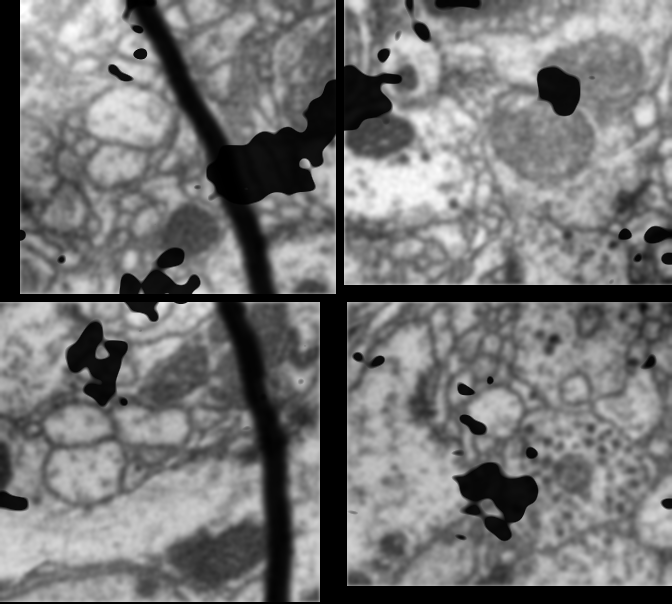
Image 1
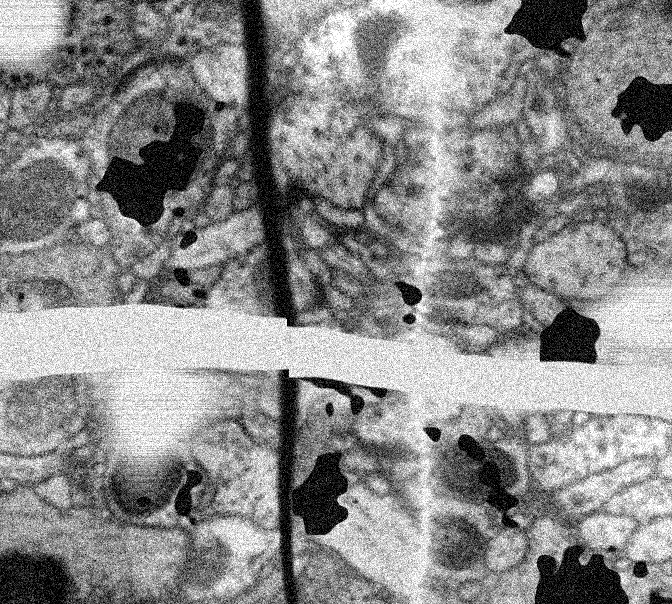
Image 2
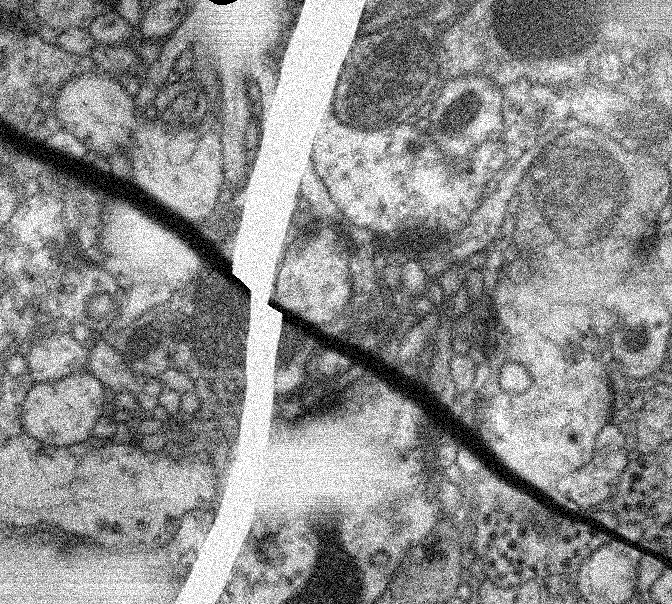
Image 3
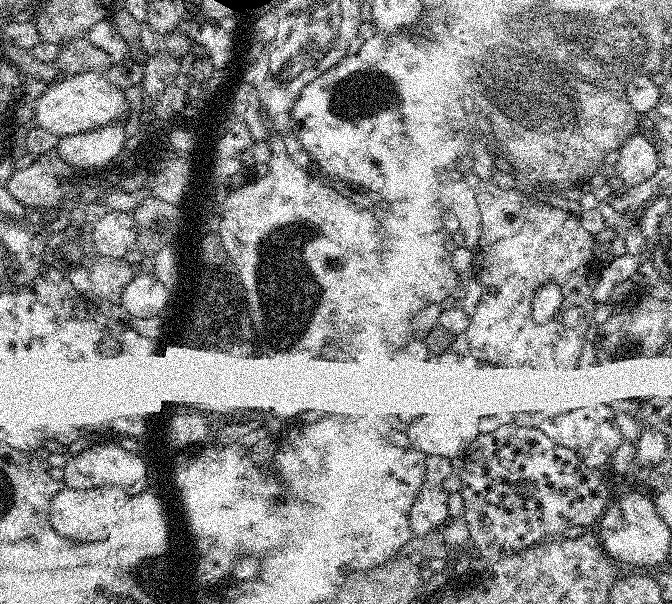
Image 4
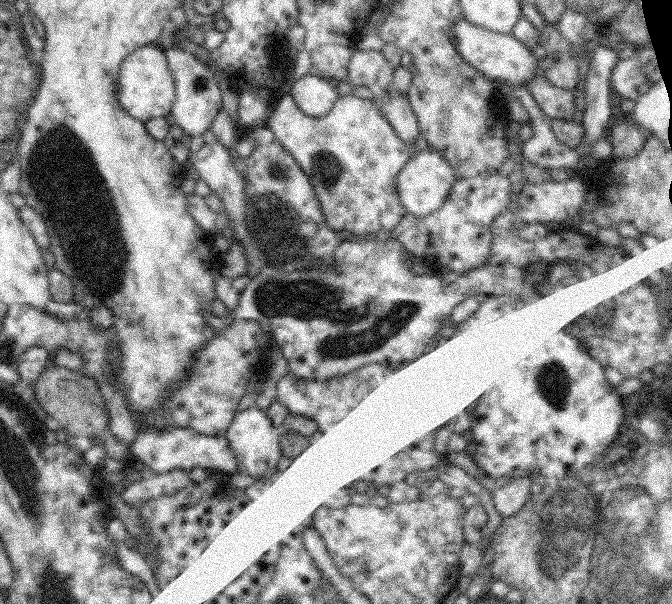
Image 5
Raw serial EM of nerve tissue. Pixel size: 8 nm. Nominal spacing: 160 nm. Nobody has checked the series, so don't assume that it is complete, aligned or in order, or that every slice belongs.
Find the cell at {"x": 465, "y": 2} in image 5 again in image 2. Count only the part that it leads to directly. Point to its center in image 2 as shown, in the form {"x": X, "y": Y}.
{"x": 368, "y": 529}

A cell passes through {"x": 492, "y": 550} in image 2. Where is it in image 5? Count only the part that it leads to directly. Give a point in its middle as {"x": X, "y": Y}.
{"x": 499, "y": 58}

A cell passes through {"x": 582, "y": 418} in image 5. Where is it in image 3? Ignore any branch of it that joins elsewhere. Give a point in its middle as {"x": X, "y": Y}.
{"x": 393, "y": 179}

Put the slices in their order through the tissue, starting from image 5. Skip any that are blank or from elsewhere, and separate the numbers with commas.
5, 4, 1, 3, 2

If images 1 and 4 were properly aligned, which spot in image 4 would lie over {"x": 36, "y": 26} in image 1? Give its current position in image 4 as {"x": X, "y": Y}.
{"x": 10, "y": 12}

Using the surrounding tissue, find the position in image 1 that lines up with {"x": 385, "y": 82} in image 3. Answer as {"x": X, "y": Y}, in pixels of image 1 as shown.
{"x": 329, "y": 74}

